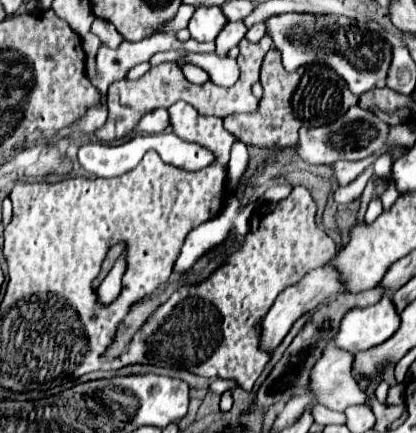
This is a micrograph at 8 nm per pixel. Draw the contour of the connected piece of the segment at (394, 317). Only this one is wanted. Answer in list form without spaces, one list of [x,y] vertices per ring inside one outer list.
[[[385,294],[373,306],[349,310],[341,320],[339,334],[333,342],[351,354],[357,354],[391,338],[399,324],[399,312],[395,304],[391,304],[391,296]]]

